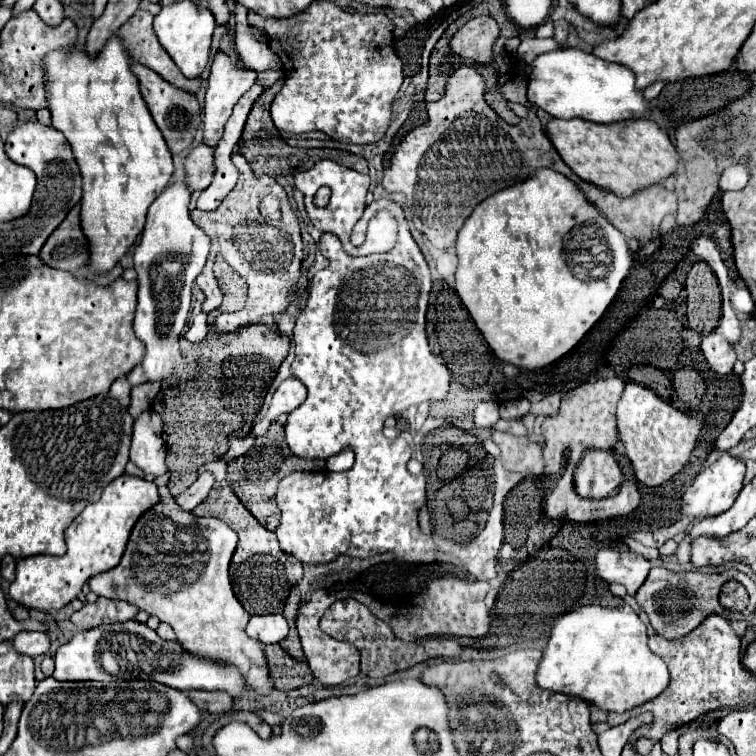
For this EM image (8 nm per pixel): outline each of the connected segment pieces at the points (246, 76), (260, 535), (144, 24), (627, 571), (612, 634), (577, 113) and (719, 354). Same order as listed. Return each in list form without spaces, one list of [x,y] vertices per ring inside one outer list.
[[[217,52],[211,64],[211,74],[209,74],[209,86],[205,92],[205,106],[203,106],[203,124],[205,124],[205,144],[209,146],[217,146],[217,142],[223,136],[223,126],[231,116],[233,106],[237,104],[237,100],[243,96],[243,92],[247,92],[249,86],[253,86],[257,82],[257,72],[243,68],[239,64],[239,60],[229,58],[229,54],[225,52]]]
[[[225,486],[225,488],[213,488],[209,496],[193,510],[195,516],[215,516],[229,524],[237,536],[239,544],[231,560],[231,584],[237,600],[243,604],[243,608],[249,614],[279,614],[283,612],[285,600],[289,596],[289,590],[303,578],[303,564],[285,554],[279,548],[275,532],[267,530],[257,522],[257,518],[251,516],[251,512],[243,506],[243,502],[235,496],[235,492]]]
[[[135,12],[125,26],[121,26],[121,38],[125,40],[127,48],[133,54],[135,62],[145,64],[147,68],[155,70],[159,76],[163,76],[167,82],[175,84],[177,88],[183,88],[187,92],[199,90],[199,78],[189,80],[185,78],[179,68],[173,64],[171,56],[161,48],[155,32],[153,32],[153,16],[151,12]]]
[[[599,550],[595,558],[597,574],[605,582],[619,582],[627,588],[629,596],[635,596],[635,592],[645,582],[651,564],[635,552],[617,552],[617,550]]]
[[[623,604],[619,608],[581,606],[573,612],[559,616],[543,650],[543,660],[537,668],[537,684],[541,684],[545,690],[563,692],[567,696],[579,696],[607,712],[625,712],[633,706],[641,706],[647,700],[653,700],[669,686],[669,680],[669,666],[661,660],[661,656],[649,650],[647,626],[629,604]]]
[[[559,48],[541,54],[531,62],[533,74],[527,86],[527,100],[555,118],[583,118],[589,122],[619,122],[645,116],[653,106],[643,90],[635,86],[635,74],[615,62],[601,60],[579,48]]]
[[[715,332],[703,336],[701,350],[703,350],[703,356],[709,362],[713,372],[723,376],[723,374],[729,374],[733,370],[733,364],[737,360],[737,356],[735,356],[731,344],[723,336],[719,336]]]

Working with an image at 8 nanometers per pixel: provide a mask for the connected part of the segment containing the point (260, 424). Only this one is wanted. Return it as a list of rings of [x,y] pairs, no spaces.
[[[287,378],[285,382],[281,382],[277,392],[273,394],[273,402],[271,402],[267,416],[254,423],[250,435],[263,436],[277,416],[293,412],[295,408],[299,408],[305,402],[305,398],[307,398],[307,390],[297,378]]]

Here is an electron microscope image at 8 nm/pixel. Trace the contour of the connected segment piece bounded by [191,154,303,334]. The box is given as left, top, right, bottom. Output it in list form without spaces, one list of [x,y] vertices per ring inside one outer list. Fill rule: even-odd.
[[[233,154],[233,164],[237,166],[239,180],[235,188],[227,194],[221,206],[213,212],[203,212],[199,208],[191,210],[191,220],[197,222],[207,236],[211,238],[211,258],[205,264],[205,270],[197,276],[197,284],[203,292],[221,292],[217,278],[213,274],[215,256],[223,256],[225,262],[247,282],[249,298],[243,310],[223,312],[211,322],[213,330],[223,334],[239,332],[249,324],[257,324],[261,316],[277,316],[287,310],[293,298],[295,284],[301,278],[303,262],[303,242],[299,232],[297,216],[293,214],[285,190],[271,176],[255,176],[249,162],[241,154]],[[267,194],[275,194],[281,202],[281,216],[277,220],[267,220],[259,212],[259,204]],[[215,280],[215,282],[209,282]]]

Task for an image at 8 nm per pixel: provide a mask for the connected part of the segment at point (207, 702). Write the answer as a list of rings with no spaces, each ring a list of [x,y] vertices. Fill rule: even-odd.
[[[189,692],[189,698],[211,714],[227,714],[233,710],[233,698],[227,692]]]

